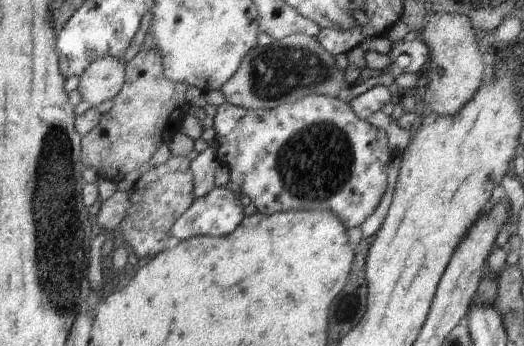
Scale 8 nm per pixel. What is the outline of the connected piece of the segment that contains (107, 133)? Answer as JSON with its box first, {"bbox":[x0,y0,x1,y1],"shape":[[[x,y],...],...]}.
{"bbox":[81,46,188,182],"shape":[[[142,46],[141,50],[125,65],[125,81],[120,92],[114,97],[112,108],[101,114],[100,122],[88,134],[81,137],[81,161],[85,167],[96,168],[104,176],[112,176],[119,182],[129,172],[147,166],[148,160],[155,156],[161,147],[168,147],[175,133],[180,132],[183,116],[188,111],[184,98],[187,85],[184,81],[168,80],[163,71],[163,58],[158,46]]]}

